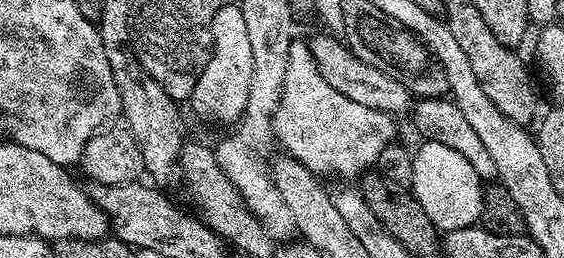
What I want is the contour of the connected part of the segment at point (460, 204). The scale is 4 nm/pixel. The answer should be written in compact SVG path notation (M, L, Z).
M424 141L421 146L420 153L418 149L414 156L410 192L422 203L422 211L426 211L430 223L444 233L477 224L484 202L484 185L474 167L470 167L470 163L466 163L458 151L442 147L442 143Z

